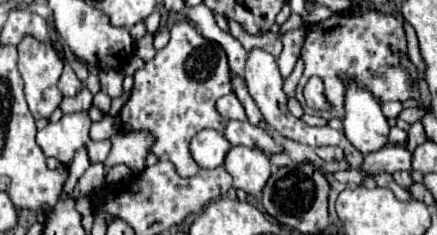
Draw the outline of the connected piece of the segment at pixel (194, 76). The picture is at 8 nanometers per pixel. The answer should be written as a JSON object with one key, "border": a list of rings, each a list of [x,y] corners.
{"border":[[[177,22],[171,28],[169,44],[159,50],[143,70],[135,72],[133,94],[123,106],[119,118],[125,130],[153,132],[155,146],[151,152],[155,152],[159,160],[173,162],[177,166],[177,174],[189,178],[199,170],[189,150],[191,138],[205,128],[219,132],[225,130],[227,120],[215,110],[215,102],[229,92],[229,64],[223,48],[217,42],[203,38],[193,24]]]}

